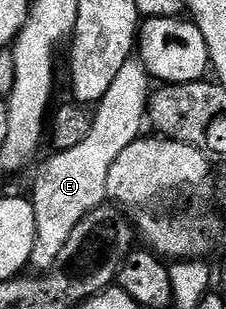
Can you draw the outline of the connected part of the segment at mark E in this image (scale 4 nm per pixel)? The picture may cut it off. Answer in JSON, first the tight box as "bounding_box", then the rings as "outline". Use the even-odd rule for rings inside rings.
{"bounding_box":[29,58,152,273],"outline":[[[138,58],[127,60],[125,66],[121,66],[117,78],[113,78],[113,86],[109,86],[105,98],[94,109],[88,136],[73,149],[56,151],[40,166],[35,176],[35,185],[29,191],[35,215],[35,241],[29,265],[32,273],[49,271],[53,262],[57,262],[57,254],[61,254],[65,242],[69,242],[69,234],[77,230],[77,226],[94,208],[104,207],[109,166],[117,162],[125,146],[140,139],[142,132],[139,131],[143,124],[145,128],[147,102],[152,88],[152,81],[142,62]]]}

